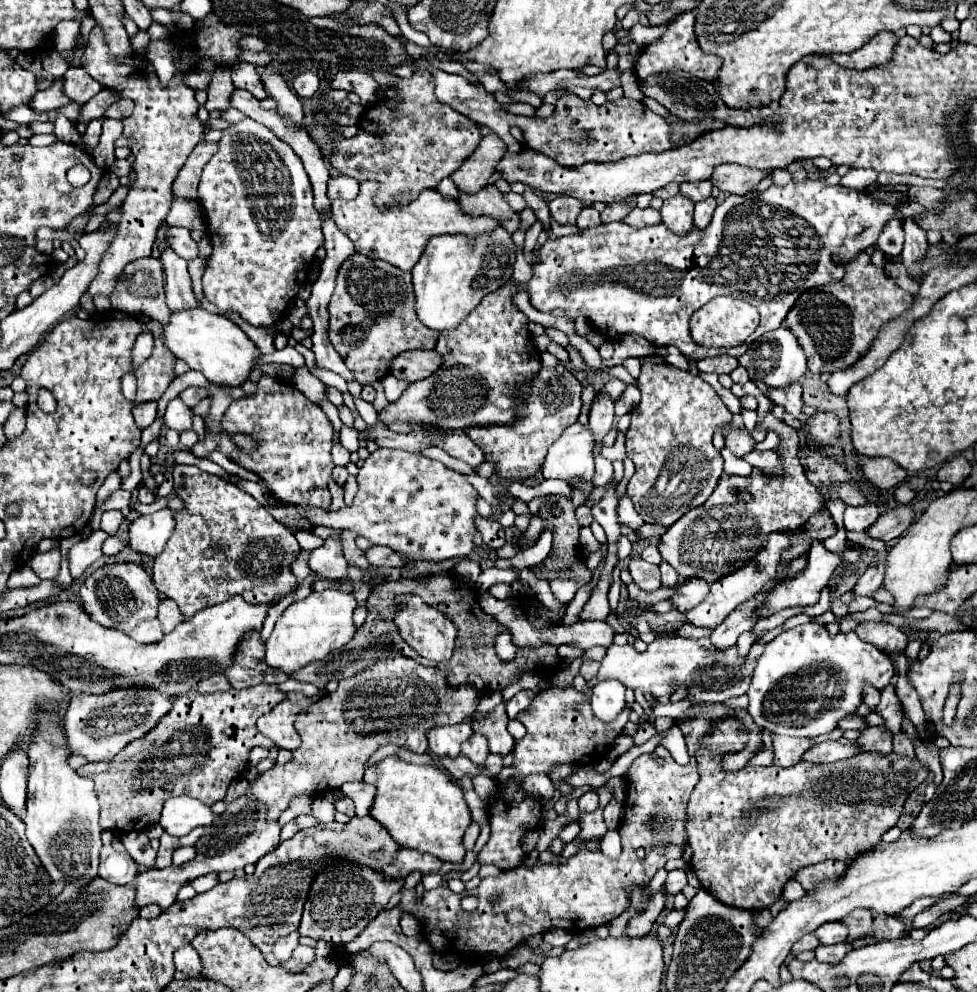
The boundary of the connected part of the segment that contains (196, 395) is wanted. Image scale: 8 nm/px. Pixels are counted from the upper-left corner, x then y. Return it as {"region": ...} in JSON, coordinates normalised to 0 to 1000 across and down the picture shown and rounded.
{"region":[[[193,390],[193,392],[189,392],[187,396],[185,396],[185,402],[198,412],[206,402],[210,402],[212,400],[212,392],[204,392],[204,390]]]}

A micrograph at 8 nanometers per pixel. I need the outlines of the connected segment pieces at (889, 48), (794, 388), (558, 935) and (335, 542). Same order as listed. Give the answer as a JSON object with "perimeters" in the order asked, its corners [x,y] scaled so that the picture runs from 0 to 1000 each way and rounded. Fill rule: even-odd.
{"perimeters":[[[[902,33],[896,35],[885,47],[867,53],[867,55],[851,55],[851,59],[867,70],[877,70],[877,72],[885,72],[892,68],[900,68],[906,66],[914,59],[914,51],[918,47],[920,39],[916,37],[916,33]]],[[[814,384],[810,388],[803,388],[803,390],[797,390],[797,392],[791,392],[787,390],[785,392],[785,400],[793,406],[793,408],[799,408],[803,410],[806,416],[814,418],[814,420],[822,420],[820,412],[822,412],[822,406],[820,406],[820,388]]],[[[566,936],[558,941],[558,951],[564,951],[564,953],[580,953],[584,947],[586,947],[586,941],[578,936]]],[[[335,543],[327,553],[318,555],[316,572],[335,586],[353,586],[355,584],[355,566],[351,561],[349,543]]]]}

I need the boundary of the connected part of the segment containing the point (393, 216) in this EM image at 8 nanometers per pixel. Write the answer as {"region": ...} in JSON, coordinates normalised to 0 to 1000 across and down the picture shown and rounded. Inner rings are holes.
{"region":[[[372,184],[365,201],[361,201],[361,203],[343,201],[341,203],[341,223],[361,243],[365,255],[376,257],[380,261],[398,263],[404,269],[410,269],[412,273],[421,273],[421,269],[429,263],[439,239],[455,237],[455,235],[462,235],[462,237],[474,235],[480,241],[486,241],[488,237],[503,233],[503,229],[507,229],[511,225],[501,219],[480,219],[480,217],[472,215],[468,203],[455,201],[445,191],[431,193],[431,197],[417,209],[404,207],[404,209],[396,211],[394,215],[384,209],[384,205],[382,205],[384,195],[386,195],[386,184]]]}

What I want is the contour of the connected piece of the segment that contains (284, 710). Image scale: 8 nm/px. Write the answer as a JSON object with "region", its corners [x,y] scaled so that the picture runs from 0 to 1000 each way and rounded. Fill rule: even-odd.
{"region":[[[294,699],[294,703],[281,715],[277,715],[263,727],[263,733],[284,753],[302,757],[308,751],[308,745],[300,733],[300,727],[318,709],[320,709],[318,703],[310,703],[308,699]]]}

